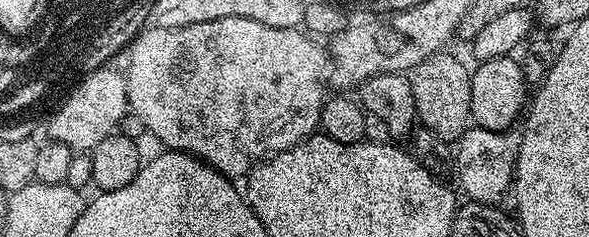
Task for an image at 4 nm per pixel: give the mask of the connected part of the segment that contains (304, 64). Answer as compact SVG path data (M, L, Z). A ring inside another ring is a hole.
M225 16L217 20L205 20L197 24L185 24L177 28L148 25L126 47L127 70L127 104L130 113L135 114L141 120L144 131L152 134L168 150L179 150L182 154L192 154L203 162L208 162L214 170L226 174L232 180L242 179L251 173L252 166L263 161L272 154L280 154L281 151L295 146L305 138L311 137L320 129L319 117L323 111L325 93L323 94L323 77L329 74L329 50L322 41L316 40L311 34L296 28L273 28L269 24L261 24L257 20L249 20L241 16Z

